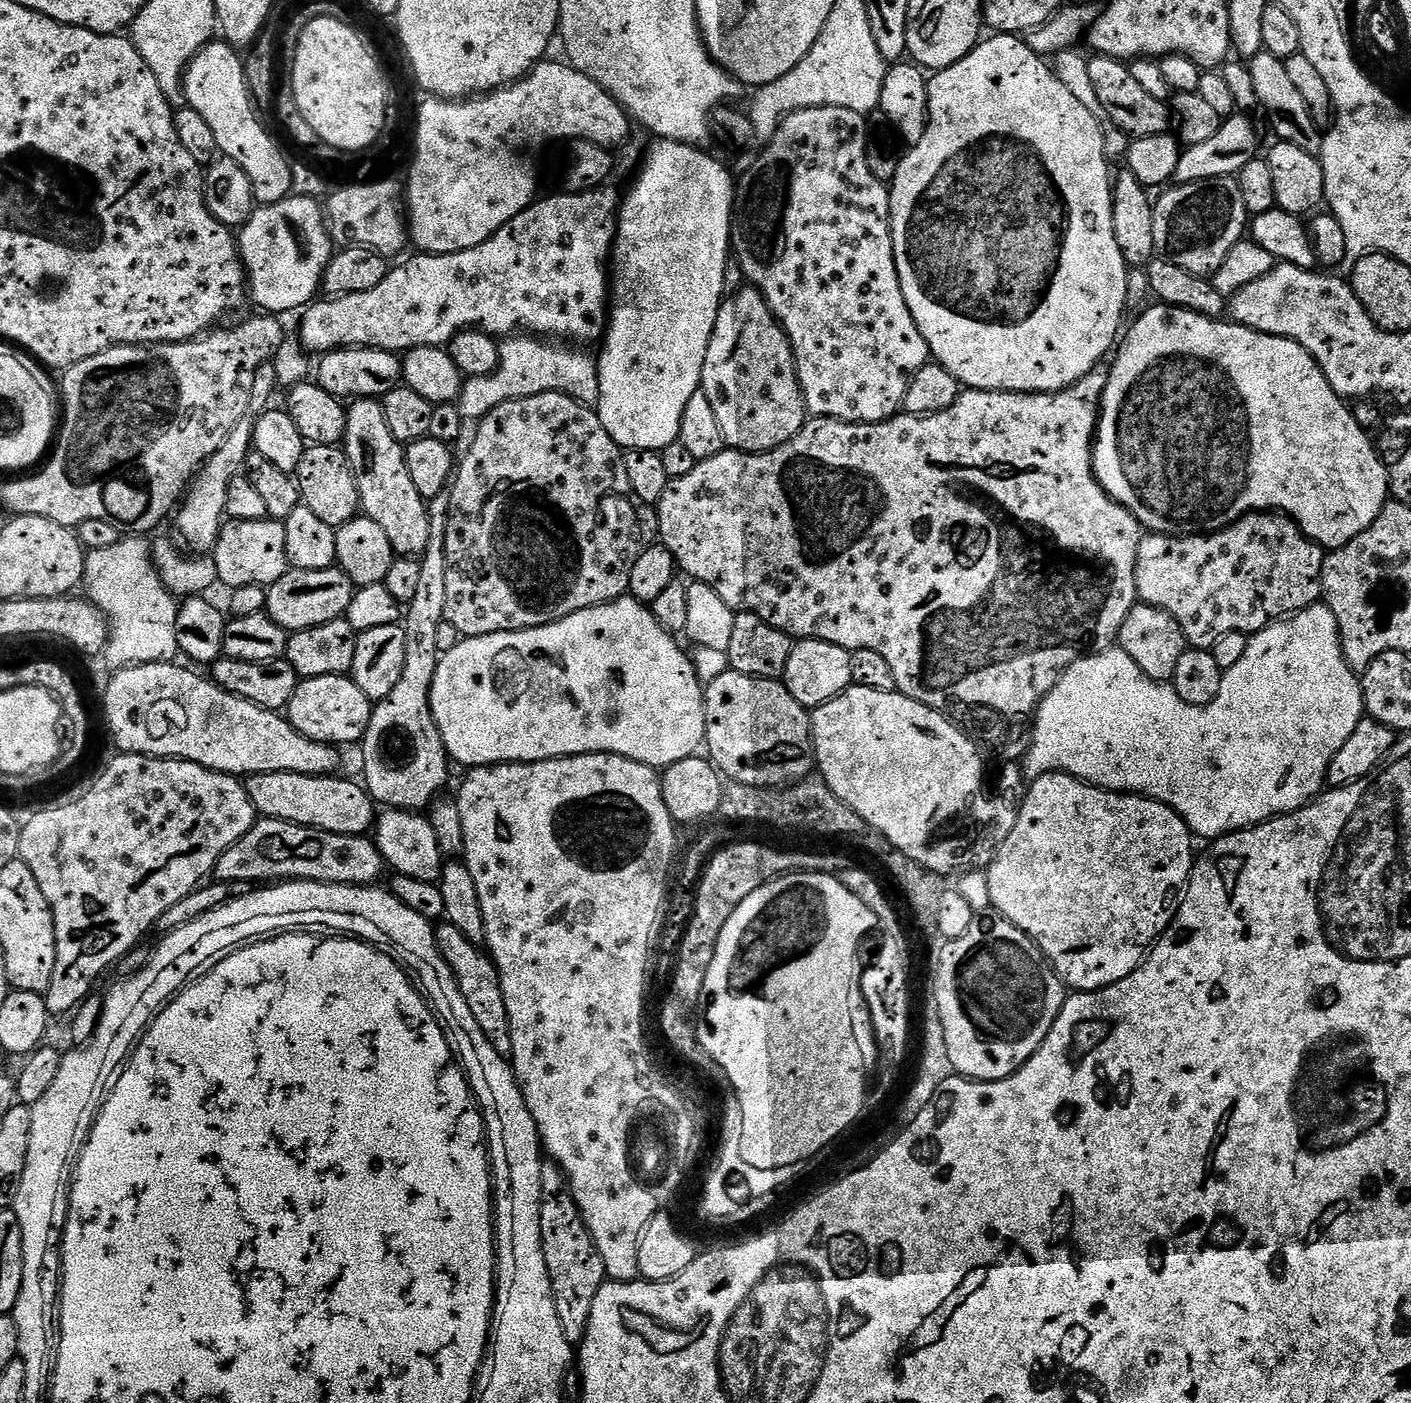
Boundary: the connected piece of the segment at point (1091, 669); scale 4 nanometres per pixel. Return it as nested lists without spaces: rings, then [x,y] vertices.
[[[1323,602],[1312,604],[1300,612],[1293,612],[1282,620],[1268,624],[1261,632],[1253,632],[1248,637],[1246,654],[1235,666],[1224,669],[1222,690],[1218,690],[1218,698],[1214,702],[1194,706],[1182,702],[1182,698],[1172,687],[1171,683],[1152,680],[1119,646],[1113,646],[1106,652],[1085,654],[1075,660],[1060,676],[1060,680],[1044,696],[1040,707],[1034,713],[1034,727],[1032,730],[1032,744],[1028,748],[1028,755],[1022,761],[1022,772],[1025,777],[1035,778],[1044,776],[1048,772],[1066,772],[1069,776],[1083,780],[1085,784],[1092,784],[1096,788],[1107,788],[1109,792],[1126,792],[1138,796],[1149,796],[1152,800],[1170,806],[1186,822],[1193,837],[1200,836],[1205,842],[1219,840],[1232,832],[1241,832],[1244,828],[1254,828],[1257,824],[1265,824],[1273,816],[1285,816],[1288,812],[1296,812],[1300,808],[1312,803],[1320,795],[1328,779],[1328,767],[1334,762],[1334,754],[1346,746],[1346,738],[1354,734],[1354,726],[1365,719],[1364,691],[1360,689],[1360,676],[1352,671],[1346,662],[1344,651],[1340,645],[1340,631],[1334,614]]]

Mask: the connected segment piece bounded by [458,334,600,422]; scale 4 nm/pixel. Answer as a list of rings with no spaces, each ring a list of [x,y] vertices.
[[[513,334],[500,344],[500,361],[498,362],[498,366],[496,367],[495,372],[492,373],[490,376],[470,376],[465,379],[463,386],[460,388],[460,399],[458,401],[458,405],[460,407],[460,413],[463,416],[465,421],[470,422],[478,422],[481,420],[483,416],[490,410],[494,410],[494,406],[498,406],[502,402],[510,402],[514,398],[526,398],[530,394],[542,394],[543,392],[561,392],[562,394],[566,394],[570,398],[574,398],[578,402],[582,402],[583,404],[587,404],[589,406],[596,406],[600,403],[600,379],[598,378],[598,370],[596,369],[597,361],[595,359],[592,360],[590,357],[587,356],[584,351],[581,350],[579,347],[576,346],[568,346],[572,348],[563,348],[563,343],[560,342],[549,342],[547,339],[544,338],[537,338],[535,335],[532,334]]]

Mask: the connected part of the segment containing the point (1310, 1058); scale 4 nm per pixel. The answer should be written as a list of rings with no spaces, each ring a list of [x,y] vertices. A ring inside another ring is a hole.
[[[1328,1032],[1328,1036],[1320,1036],[1304,1051],[1296,1080],[1292,1080],[1290,1098],[1302,1154],[1325,1156],[1327,1152],[1348,1148],[1348,1144],[1364,1140],[1388,1120],[1392,1096],[1388,1084],[1376,1073],[1373,1058],[1368,1044],[1356,1032]]]

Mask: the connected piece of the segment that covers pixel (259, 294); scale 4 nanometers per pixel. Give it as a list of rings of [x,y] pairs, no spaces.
[[[295,194],[282,202],[255,208],[251,218],[239,229],[238,247],[250,300],[268,314],[299,313],[313,303],[334,255],[334,241],[321,201]]]

